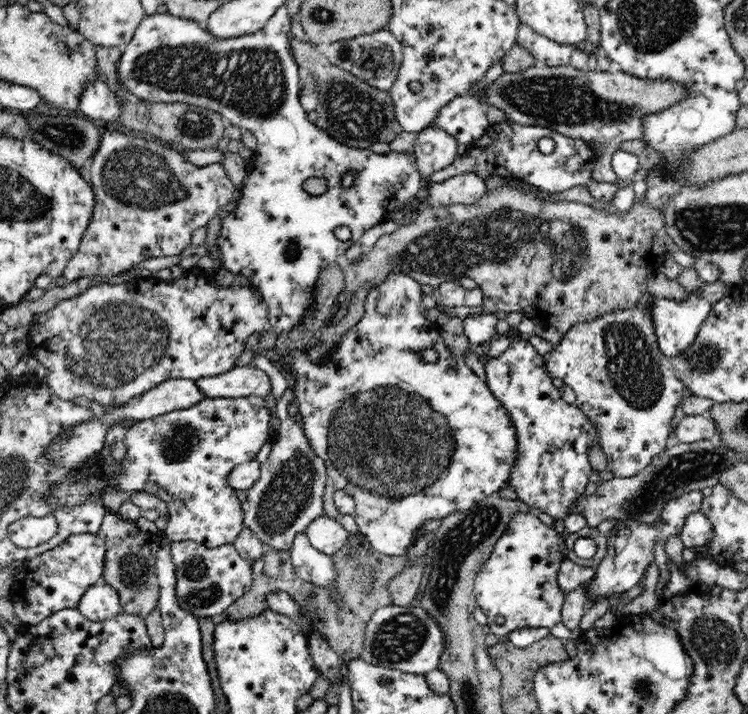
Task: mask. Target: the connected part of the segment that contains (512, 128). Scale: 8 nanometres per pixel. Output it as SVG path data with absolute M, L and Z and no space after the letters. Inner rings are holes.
M507 119L491 124L478 140L468 145L464 154L459 154L456 160L446 168L430 174L425 184L440 183L458 174L473 172L484 181L488 178L488 174L501 176L511 182L519 178L522 182L527 182L545 192L559 193L570 190L573 186L585 185L596 200L609 203L614 198L618 187L612 183L594 181L590 177L596 159L597 157L590 150L589 142L581 138L570 138L551 128L540 125L524 126ZM540 138L552 138L555 149L549 154L542 153L537 147Z

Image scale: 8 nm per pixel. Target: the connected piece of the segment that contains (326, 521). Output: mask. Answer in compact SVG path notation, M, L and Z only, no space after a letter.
M325 514L314 520L304 533L317 551L330 556L346 544L349 535L343 524Z

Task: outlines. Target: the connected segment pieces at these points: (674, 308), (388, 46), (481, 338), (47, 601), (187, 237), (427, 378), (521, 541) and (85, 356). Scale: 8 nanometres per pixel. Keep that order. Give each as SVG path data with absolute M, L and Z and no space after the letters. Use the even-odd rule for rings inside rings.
M721 281L715 284L703 285L698 292L692 292L684 300L676 301L668 298L654 297L651 307L651 318L654 324L654 333L660 350L670 359L680 356L696 338L698 330L703 326L704 320L711 312L712 306L724 295L728 294L729 288Z
M388 28L376 32L364 33L348 40L324 46L322 53L336 67L361 78L374 88L389 91L403 60L401 45Z
M482 312L478 316L468 316L463 320L465 335L469 338L475 351L484 352L488 343L497 338L497 323L499 320L493 312Z
M92 533L70 535L56 548L24 561L8 594L18 618L22 623L35 625L64 608L76 609L82 595L102 581L104 565L105 540Z
M110 126L104 127L103 135L99 147L96 149L94 156L91 158L91 182L90 185L94 191L96 202L92 218L88 223L86 232L84 232L78 253L73 256L72 260L63 270L63 276L60 278L61 284L70 284L73 281L79 280L83 277L104 276L112 277L118 276L122 273L130 271L134 266L138 265L144 260L150 258L160 258L165 256L179 256L184 249L192 247L192 232L202 226L207 226L208 221L212 220L214 216L221 214L220 210L225 207L234 194L234 184L229 179L227 172L224 170L222 163L207 164L206 166L196 166L184 153L178 148L173 148L158 140L146 137L145 135L137 135L135 133L126 133L122 130L114 130Z
M402 273L390 274L382 285L369 292L365 300L366 312L360 322L344 334L338 346L325 354L321 362L314 364L308 360L305 350L302 349L292 350L285 357L287 363L293 365L296 370L296 403L304 434L314 452L325 462L327 476L333 486L353 496L355 512L352 516L359 532L365 536L366 540L369 540L374 550L388 557L406 555L408 548L414 544L416 536L420 535L418 532L427 520L442 520L452 512L470 510L476 502L484 500L486 496L510 487L511 470L518 456L516 429L513 427L507 408L504 408L503 404L492 395L487 383L482 378L478 378L476 373L466 365L466 361L452 353L439 333L438 324L426 318L421 303L422 295L421 285L412 277ZM428 346L437 352L438 358L435 361L428 362L420 359L422 358L420 352Z
M516 512L504 535L497 540L492 554L475 576L474 592L477 606L487 616L487 625L497 637L519 628L552 628L560 621L565 594L558 584L559 568L566 558L560 553L558 533L554 526L546 526L536 513Z
M192 267L191 270L184 271L182 278L176 278L172 282L159 280L156 278L142 278L137 277L126 284L105 284L100 283L97 286L88 288L84 294L60 300L51 310L44 312L34 318L30 324L30 330L27 337L27 350L32 358L36 358L40 364L44 364L48 368L48 376L44 379L50 393L60 397L62 400L70 400L74 402L74 398L84 396L90 401L98 402L102 407L114 407L126 404L128 400L138 397L143 393L148 392L152 388L158 386L162 382L171 379L187 379L200 380L202 378L210 378L210 376L219 376L232 370L235 367L235 362L239 356L245 352L244 344L247 338L254 333L259 333L266 330L269 325L268 306L262 300L262 297L253 286L238 287L233 283L231 286L217 286L215 283L208 282L207 274L204 274L198 267Z

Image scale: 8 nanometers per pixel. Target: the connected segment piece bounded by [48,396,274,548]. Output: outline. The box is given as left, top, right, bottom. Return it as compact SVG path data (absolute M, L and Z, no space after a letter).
M260 396L212 397L201 400L186 409L176 409L135 423L126 432L124 444L127 454L116 466L116 476L105 476L89 480L78 480L75 476L56 482L50 488L48 501L54 507L76 507L94 495L100 495L108 486L132 494L136 491L154 494L168 507L168 537L171 541L193 540L208 548L221 544L233 544L233 540L245 528L244 511L236 491L227 483L228 474L239 464L257 460L260 448L271 440L273 433L268 431L272 411L266 400Z

